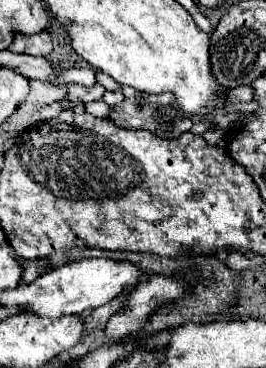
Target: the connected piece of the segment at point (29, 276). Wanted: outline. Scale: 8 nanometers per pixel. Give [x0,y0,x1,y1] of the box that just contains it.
[20,261,50,283]

